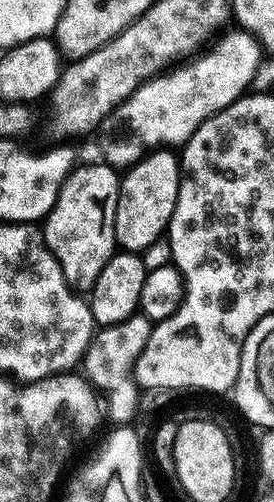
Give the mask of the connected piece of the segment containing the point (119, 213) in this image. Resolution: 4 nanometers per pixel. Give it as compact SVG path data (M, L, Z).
M170 150L150 152L125 169L118 186L116 218L114 219L114 243L121 251L141 254L145 252L148 246L152 246L167 235L170 219L172 218L172 210L176 210L176 198L180 194L181 181L182 170L179 157Z

